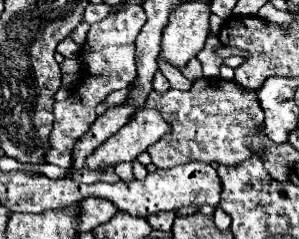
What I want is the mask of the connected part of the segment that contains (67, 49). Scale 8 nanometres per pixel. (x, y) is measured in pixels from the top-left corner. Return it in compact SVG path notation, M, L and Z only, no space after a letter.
M66 38L66 40L62 40L62 42L58 44L56 52L62 54L64 58L76 59L81 53L81 47L78 46L78 44L74 44L70 38Z

